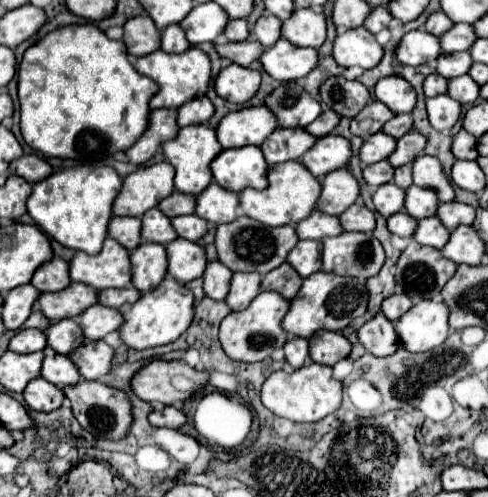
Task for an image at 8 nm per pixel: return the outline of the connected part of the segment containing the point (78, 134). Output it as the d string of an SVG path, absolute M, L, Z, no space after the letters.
M67 25L59 27L37 45L25 51L19 65L19 101L21 101L21 135L27 145L47 157L75 159L79 163L101 163L117 151L129 149L149 127L149 101L159 85L137 73L129 61L123 41L109 39L99 27Z

